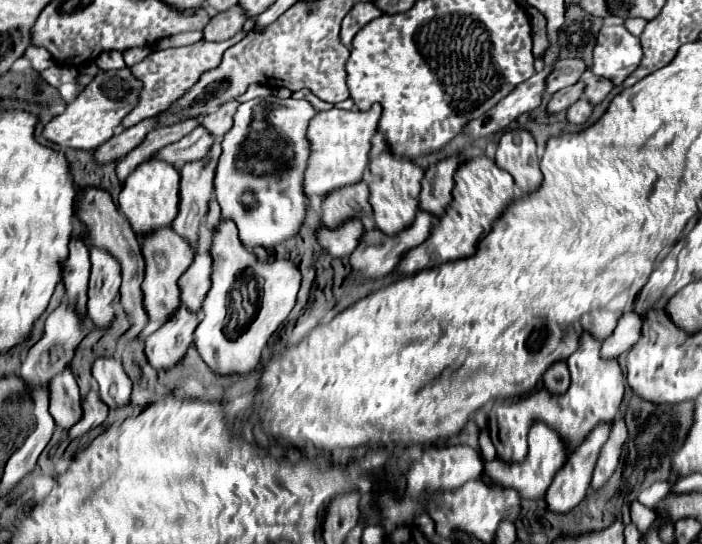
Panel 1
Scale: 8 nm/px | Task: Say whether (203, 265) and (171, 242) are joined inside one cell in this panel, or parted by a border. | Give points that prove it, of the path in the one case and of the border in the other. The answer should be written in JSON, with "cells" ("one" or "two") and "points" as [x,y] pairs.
{"cells":"two","points":[[184,306],[181,299],[179,282],[181,275],[184,275],[185,271],[193,264],[197,253]]}

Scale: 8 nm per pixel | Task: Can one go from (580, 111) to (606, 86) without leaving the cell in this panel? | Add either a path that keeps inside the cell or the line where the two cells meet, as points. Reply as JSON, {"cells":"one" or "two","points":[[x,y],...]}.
{"cells":"two","points":[[582,98],[587,99],[587,101],[589,101],[589,103],[591,103],[592,106],[594,106]]}

